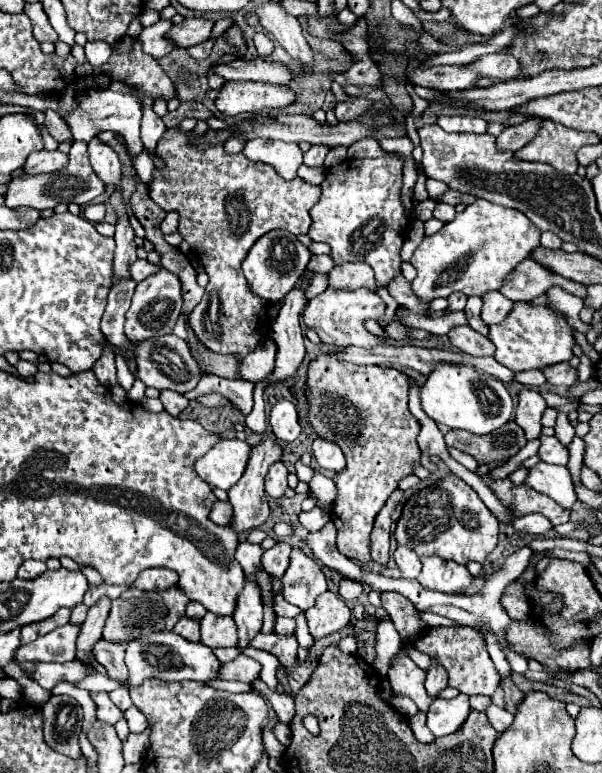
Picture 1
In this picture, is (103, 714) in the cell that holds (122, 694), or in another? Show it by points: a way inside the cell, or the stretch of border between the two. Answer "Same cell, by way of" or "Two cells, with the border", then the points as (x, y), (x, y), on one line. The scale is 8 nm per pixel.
Two cells, with the border (109, 692), (112, 703), (123, 712)

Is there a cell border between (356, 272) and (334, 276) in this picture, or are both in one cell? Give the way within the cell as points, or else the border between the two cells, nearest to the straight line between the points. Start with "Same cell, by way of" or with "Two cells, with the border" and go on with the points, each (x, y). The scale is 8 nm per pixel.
Same cell, by way of (345, 273)

